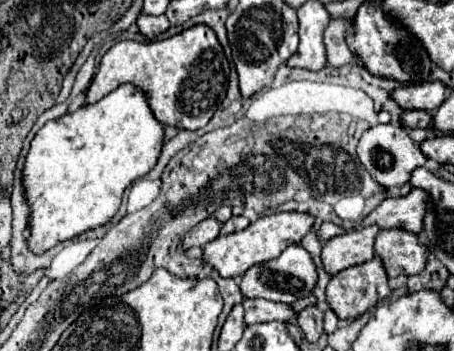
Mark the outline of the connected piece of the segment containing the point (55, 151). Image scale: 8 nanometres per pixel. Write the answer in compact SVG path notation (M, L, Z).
M120 85L94 105L84 105L74 113L66 113L60 119L48 121L32 139L30 151L22 167L22 187L28 203L28 249L34 255L46 253L50 247L80 237L82 231L90 231L106 225L118 211L124 189L138 177L144 177L158 161L164 143L164 125L152 115L146 95L134 85Z

